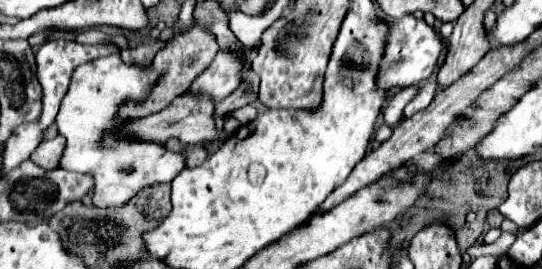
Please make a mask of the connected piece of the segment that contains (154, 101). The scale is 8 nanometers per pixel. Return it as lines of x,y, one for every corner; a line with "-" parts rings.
193,25
187,33
173,37
171,43
155,55
157,61
153,63
153,69
157,69
159,79
151,85
145,101
123,101
117,109
115,121
119,123
119,121
127,121
127,119
139,119
139,117
165,109
175,97
179,97
181,93
185,93
189,89
189,85
193,83
193,79
197,75
201,75
213,63
213,57
217,55
217,51
219,51
219,47
217,47
213,35
209,35
205,29
201,29
197,25

